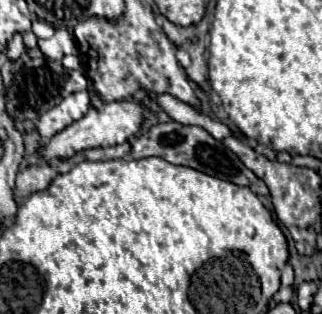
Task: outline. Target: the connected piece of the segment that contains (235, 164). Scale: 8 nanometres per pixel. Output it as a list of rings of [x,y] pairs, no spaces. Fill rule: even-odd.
[[[175,120],[155,124],[153,128],[149,128],[149,132],[143,132],[137,138],[133,138],[129,154],[133,158],[159,156],[159,158],[163,158],[171,164],[189,166],[189,168],[195,168],[195,170],[205,172],[209,176],[215,176],[215,178],[221,178],[221,180],[227,180],[227,182],[233,182],[233,184],[249,186],[257,196],[267,196],[269,194],[269,190],[267,190],[267,186],[261,178],[257,178],[249,168],[245,168],[243,162],[229,148],[225,148],[219,140],[215,140],[207,130],[203,130],[199,126],[183,126]]]

